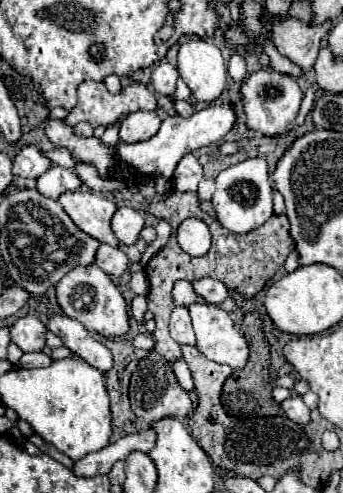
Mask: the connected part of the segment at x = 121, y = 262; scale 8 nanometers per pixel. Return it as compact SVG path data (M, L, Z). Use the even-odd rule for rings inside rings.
M99 244L95 254L95 264L109 276L121 276L127 268L127 254L123 248L111 248L109 244Z

